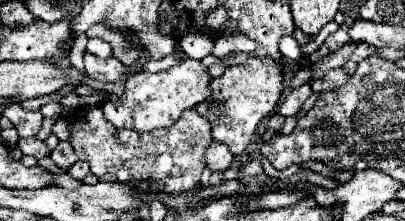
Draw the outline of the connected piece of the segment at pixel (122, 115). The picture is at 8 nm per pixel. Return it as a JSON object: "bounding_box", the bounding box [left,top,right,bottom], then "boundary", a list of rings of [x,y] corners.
{"bounding_box":[103,35,211,133],"boundary":[[[173,35],[173,41],[175,41],[173,53],[179,55],[177,65],[173,65],[171,69],[161,71],[161,73],[141,71],[141,73],[129,77],[125,83],[125,93],[121,97],[109,95],[109,101],[103,103],[105,119],[111,125],[115,125],[117,129],[133,129],[139,133],[153,131],[159,127],[169,127],[169,125],[173,125],[173,121],[177,121],[181,117],[183,111],[193,109],[195,105],[199,105],[211,97],[209,67],[205,67],[201,61],[185,57],[177,35]]]}

